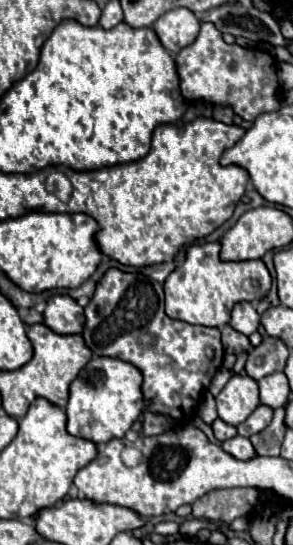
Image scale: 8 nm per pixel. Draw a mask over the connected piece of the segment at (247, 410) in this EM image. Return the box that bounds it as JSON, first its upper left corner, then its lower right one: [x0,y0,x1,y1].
[216,374,260,426]

